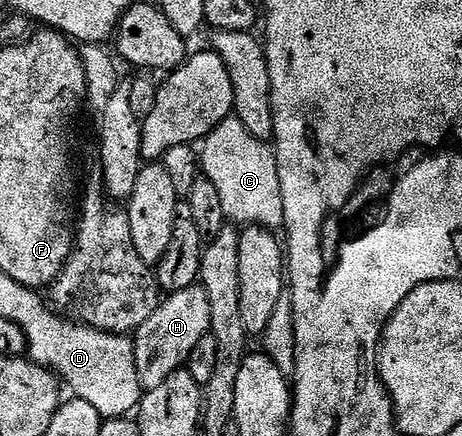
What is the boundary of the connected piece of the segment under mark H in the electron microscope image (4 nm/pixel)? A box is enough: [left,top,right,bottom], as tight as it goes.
[134,287,211,390]

